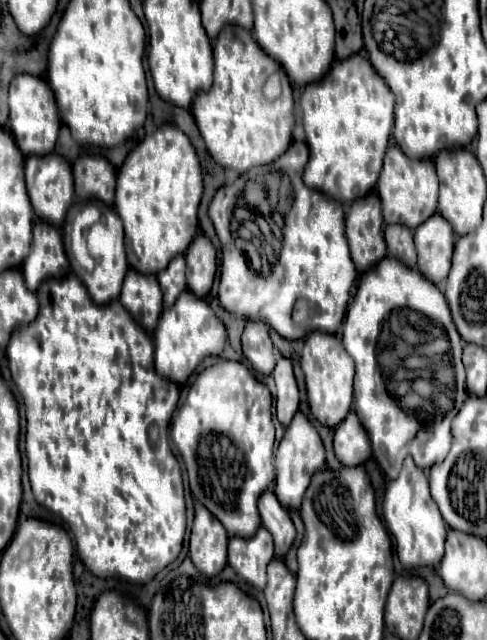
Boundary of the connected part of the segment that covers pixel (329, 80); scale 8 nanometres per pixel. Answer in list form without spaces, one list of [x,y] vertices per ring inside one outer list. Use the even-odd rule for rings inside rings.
[[[353,53],[347,59],[335,59],[331,71],[323,79],[305,85],[299,105],[303,111],[303,127],[311,151],[303,181],[307,181],[307,185],[311,185],[313,189],[323,189],[323,193],[341,203],[355,201],[357,197],[363,197],[363,193],[373,191],[379,171],[383,167],[383,155],[389,147],[395,105],[391,89],[387,89],[387,83],[383,81],[383,77],[379,77],[373,65],[359,53]]]

